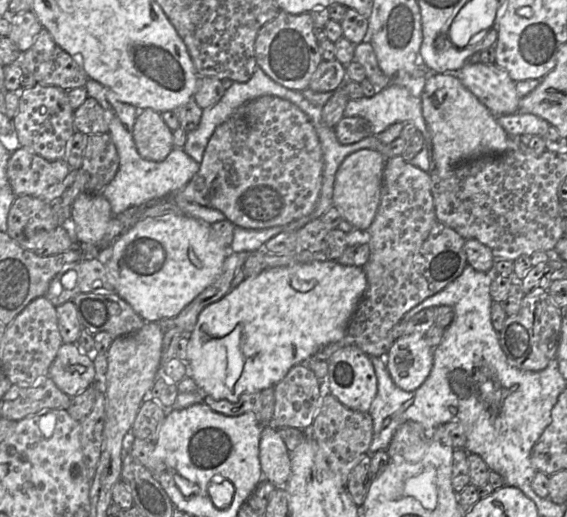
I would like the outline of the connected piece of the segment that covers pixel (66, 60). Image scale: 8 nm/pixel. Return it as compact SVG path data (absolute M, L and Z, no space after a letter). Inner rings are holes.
M44 28L36 37L33 45L21 54L19 63L24 70L33 75L38 84L56 86L64 91L84 87L88 79L80 66L54 42L50 33Z

